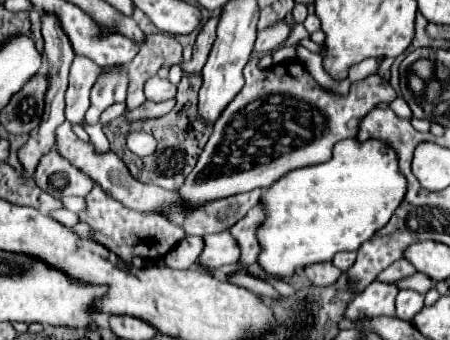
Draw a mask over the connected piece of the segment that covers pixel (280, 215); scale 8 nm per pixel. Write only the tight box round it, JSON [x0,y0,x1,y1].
[259,139,407,277]

